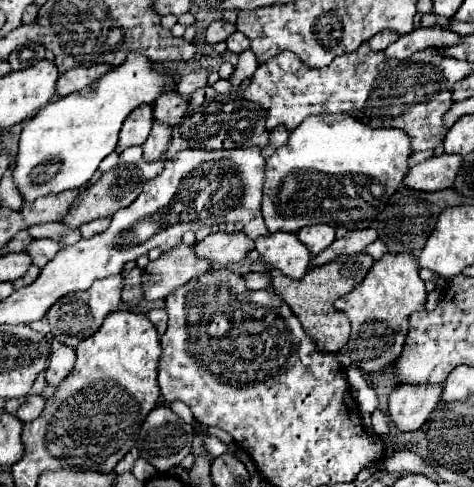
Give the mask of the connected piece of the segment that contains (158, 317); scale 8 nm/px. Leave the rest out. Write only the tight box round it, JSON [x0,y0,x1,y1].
[148,308,168,336]

